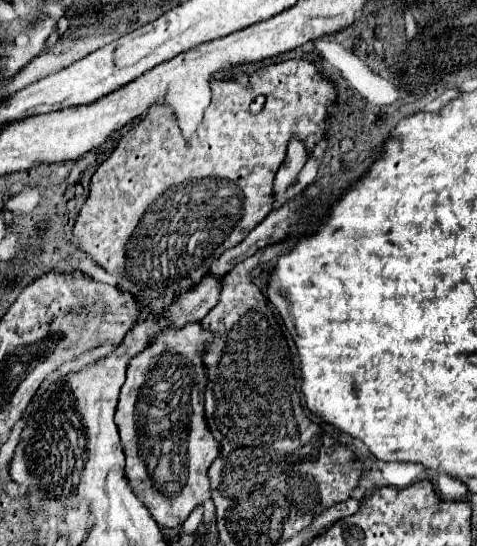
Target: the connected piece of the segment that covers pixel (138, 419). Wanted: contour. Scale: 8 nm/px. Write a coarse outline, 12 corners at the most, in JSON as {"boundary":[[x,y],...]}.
{"boundary":[[200,321],[130,359],[126,479],[160,527],[210,499]]}

